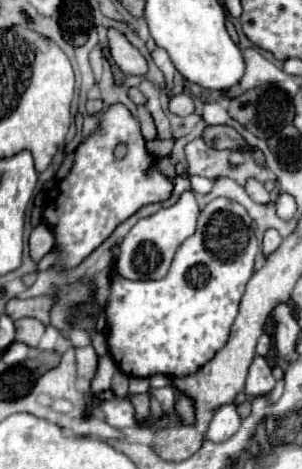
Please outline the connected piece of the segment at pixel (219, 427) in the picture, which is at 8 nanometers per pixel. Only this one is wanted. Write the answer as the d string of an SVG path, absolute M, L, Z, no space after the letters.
M228 403L224 407L220 407L214 415L214 419L210 421L210 427L206 431L206 437L210 441L226 441L228 437L232 437L238 429L240 429L240 415L236 411L236 405L234 403Z

